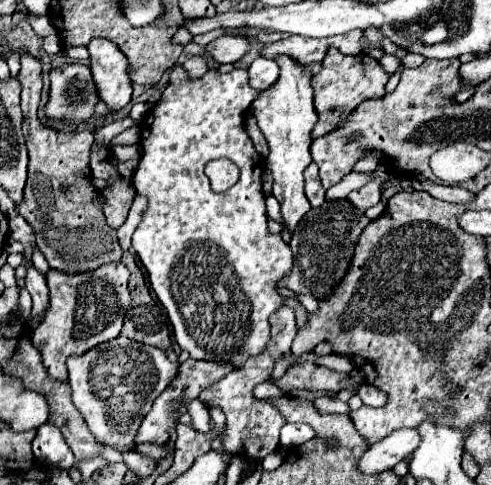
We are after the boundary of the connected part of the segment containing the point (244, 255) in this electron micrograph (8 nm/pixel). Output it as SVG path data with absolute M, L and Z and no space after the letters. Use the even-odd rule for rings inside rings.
M175 66L171 68L171 80L167 84L167 88L163 90L163 94L159 96L157 104L149 110L149 114L145 116L145 120L139 124L141 128L141 158L139 158L139 166L131 178L133 188L137 194L147 196L149 200L149 208L145 210L145 216L141 220L141 224L137 226L135 234L133 234L133 248L141 260L141 264L147 270L149 276L149 284L153 288L153 292L157 294L159 302L165 306L169 320L173 324L173 334L177 344L181 346L181 350L189 352L193 360L207 360L207 362L217 362L217 364L231 364L235 370L239 370L251 356L263 354L267 344L271 342L271 324L269 324L269 316L273 312L277 312L281 306L285 306L285 296L279 294L279 282L289 276L291 268L293 268L293 254L289 244L279 236L279 234L271 234L267 230L267 212L265 212L265 194L263 194L263 182L261 182L261 174L263 174L263 158L255 152L253 142L245 130L245 116L253 104L253 100L259 96L259 90L255 90L249 84L249 74L247 70L233 70L229 74L221 74L215 68L211 68L203 78L191 78L183 66ZM217 158L227 158L231 160L241 176L239 182L235 186L231 186L225 192L215 194L209 186L209 178L205 176L205 164L209 160L217 160Z

